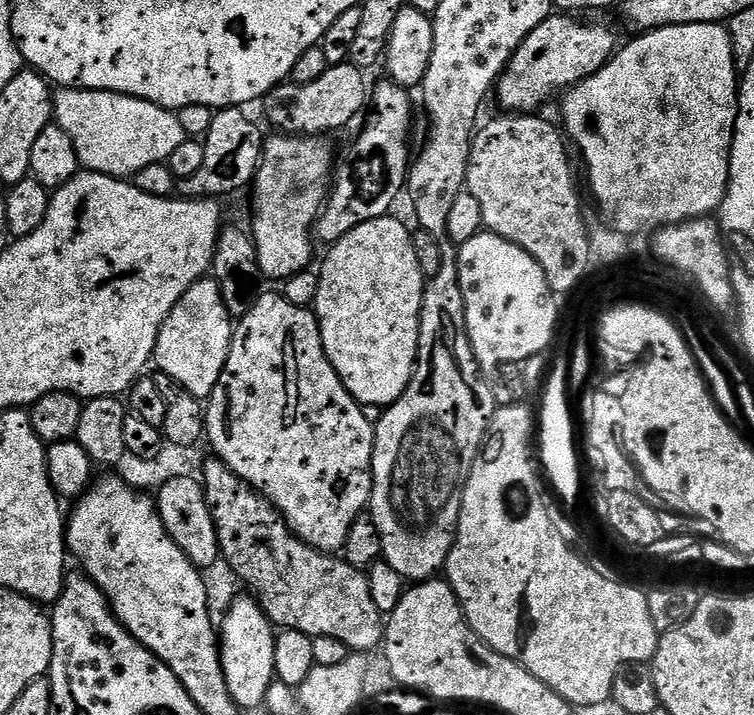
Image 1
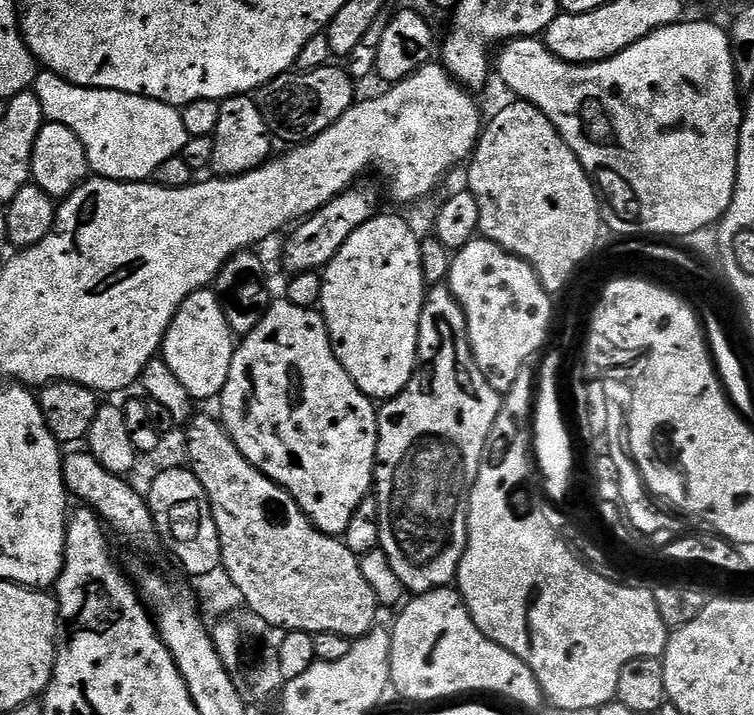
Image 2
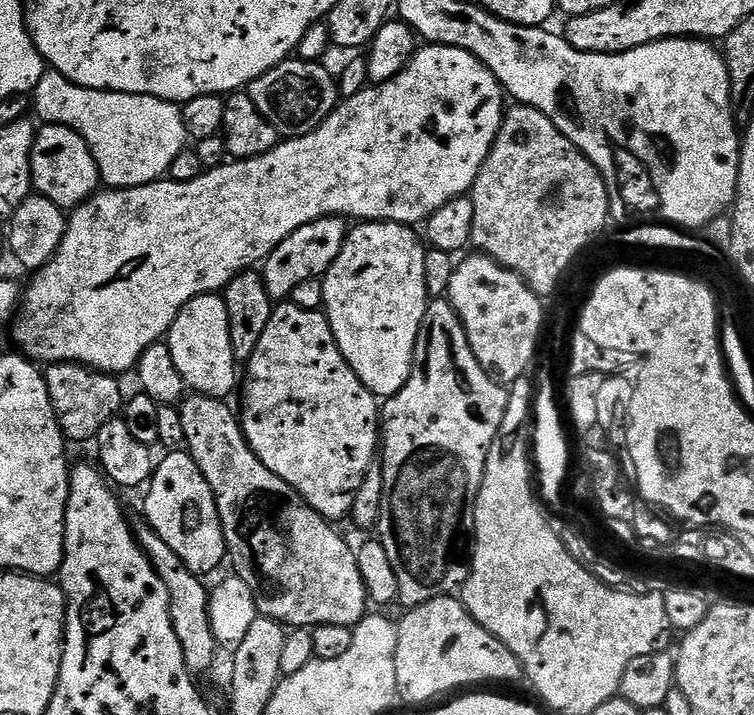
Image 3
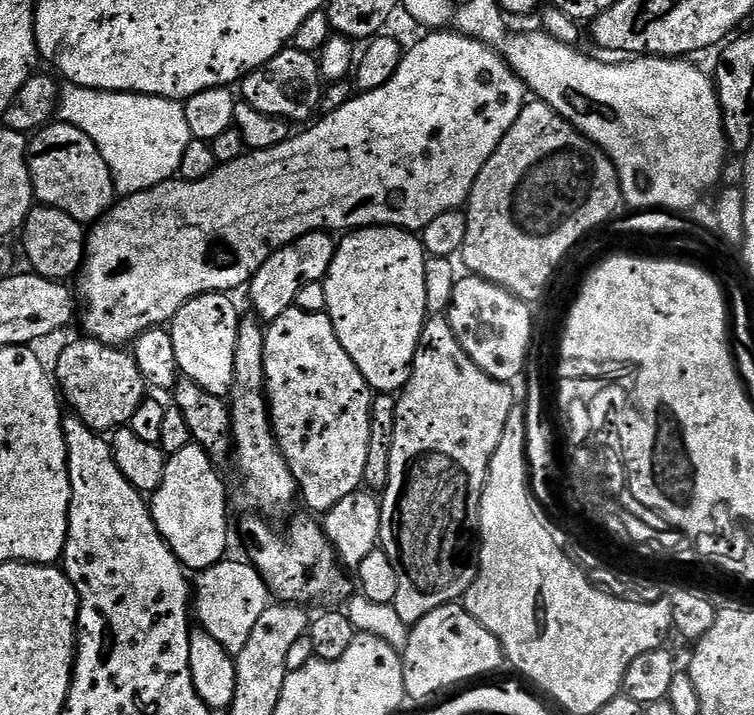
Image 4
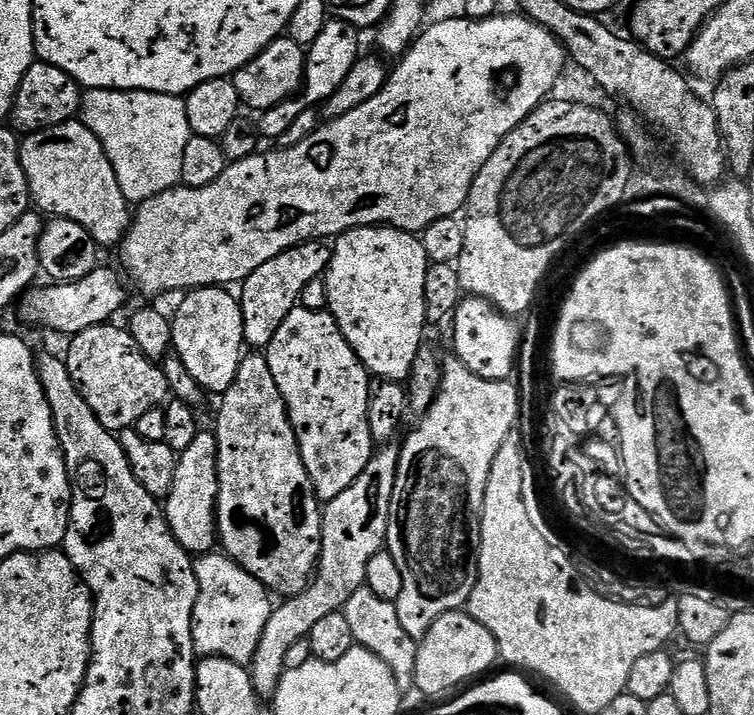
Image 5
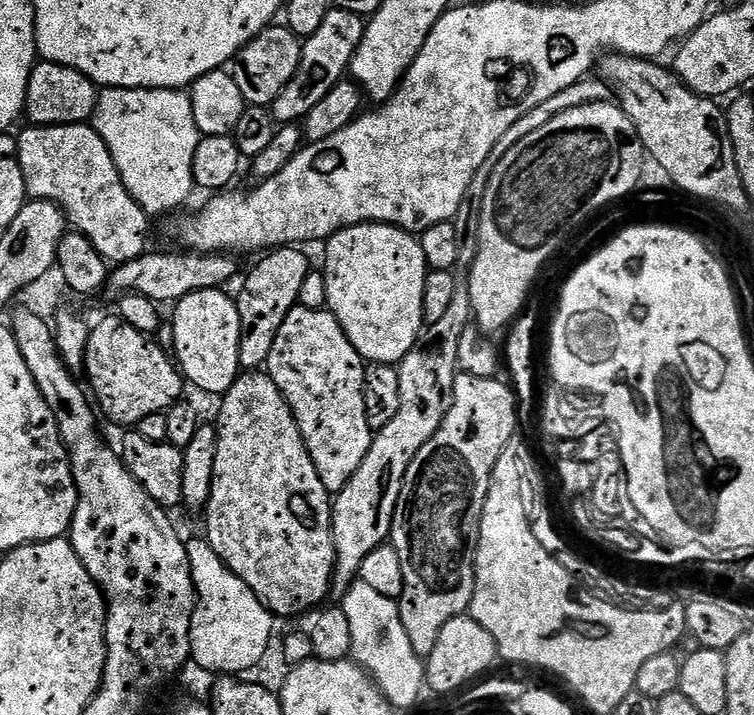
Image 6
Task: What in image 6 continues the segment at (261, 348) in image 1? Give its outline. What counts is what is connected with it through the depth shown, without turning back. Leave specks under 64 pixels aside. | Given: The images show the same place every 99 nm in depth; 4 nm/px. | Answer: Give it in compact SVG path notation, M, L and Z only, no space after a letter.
M292 308L290 314L286 314L286 322L282 322L282 330L278 330L278 338L274 338L274 347L270 350L266 365L268 377L272 379L274 386L278 386L278 390L282 390L298 422L306 450L318 470L318 478L322 478L322 486L326 486L330 494L341 492L346 482L354 478L358 466L362 466L362 458L366 458L372 445L374 433L366 422L364 405L365 367L364 357L356 353L342 326L336 321L336 316L324 308Z

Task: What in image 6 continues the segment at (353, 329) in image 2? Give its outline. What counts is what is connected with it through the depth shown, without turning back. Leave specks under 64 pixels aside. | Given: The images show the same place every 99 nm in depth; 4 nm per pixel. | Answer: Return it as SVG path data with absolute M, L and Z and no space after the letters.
M355 224L335 232L326 241L326 256L322 267L326 278L327 311L336 316L346 338L359 356L373 364L399 365L410 354L422 329L422 290L426 290L426 278L430 271L426 254L422 254L419 239L392 224Z

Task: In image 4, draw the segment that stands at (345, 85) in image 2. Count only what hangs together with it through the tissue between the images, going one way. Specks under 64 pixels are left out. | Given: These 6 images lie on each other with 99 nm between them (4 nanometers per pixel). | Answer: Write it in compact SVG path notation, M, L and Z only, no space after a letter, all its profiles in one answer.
M289 46L239 81L238 92L249 108L271 116L273 120L295 122L311 121L320 112L320 99L324 97L325 87L317 57Z

